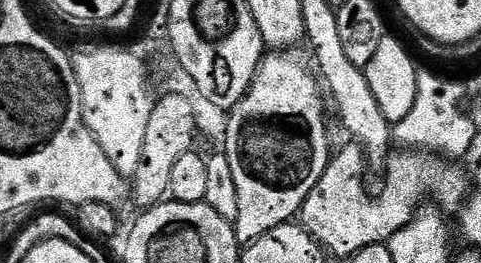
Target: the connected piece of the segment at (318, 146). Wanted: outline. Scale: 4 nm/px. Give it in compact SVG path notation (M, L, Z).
M277 49L266 54L248 93L228 112L223 154L231 161L235 176L239 217L233 227L242 245L290 222L300 212L307 193L315 189L315 181L323 177L331 158L329 127L325 124L327 99L318 76L311 67L309 72L304 57L297 53Z

